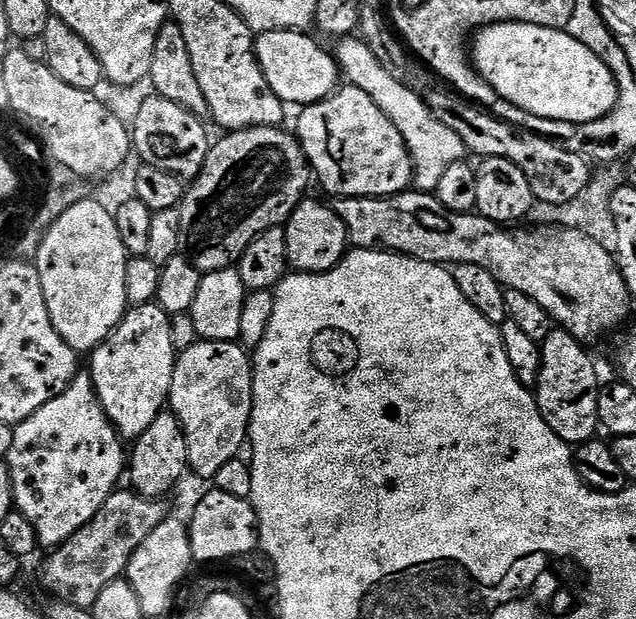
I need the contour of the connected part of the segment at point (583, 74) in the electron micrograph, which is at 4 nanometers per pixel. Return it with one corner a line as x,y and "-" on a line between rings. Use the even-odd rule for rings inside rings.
495,22
492,26
483,27
475,38
476,47
471,47
470,58
477,75
494,87
497,99
517,105
537,120
579,124
606,117
615,108
619,88
610,68
586,44
570,36
564,28
555,30
549,26
535,26
525,22

